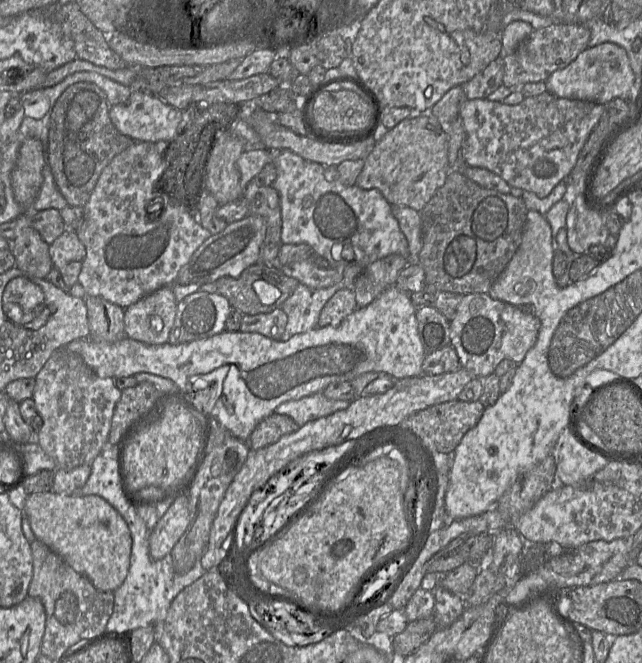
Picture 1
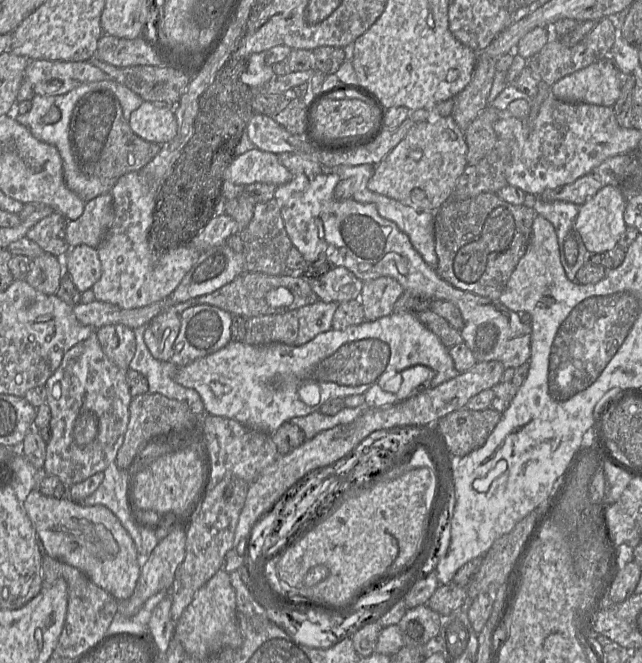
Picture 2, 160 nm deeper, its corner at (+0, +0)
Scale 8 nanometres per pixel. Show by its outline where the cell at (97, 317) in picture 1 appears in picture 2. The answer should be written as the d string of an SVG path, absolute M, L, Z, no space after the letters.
M116 324L98 328L95 334L108 359L126 372L136 350L134 331L125 325Z

